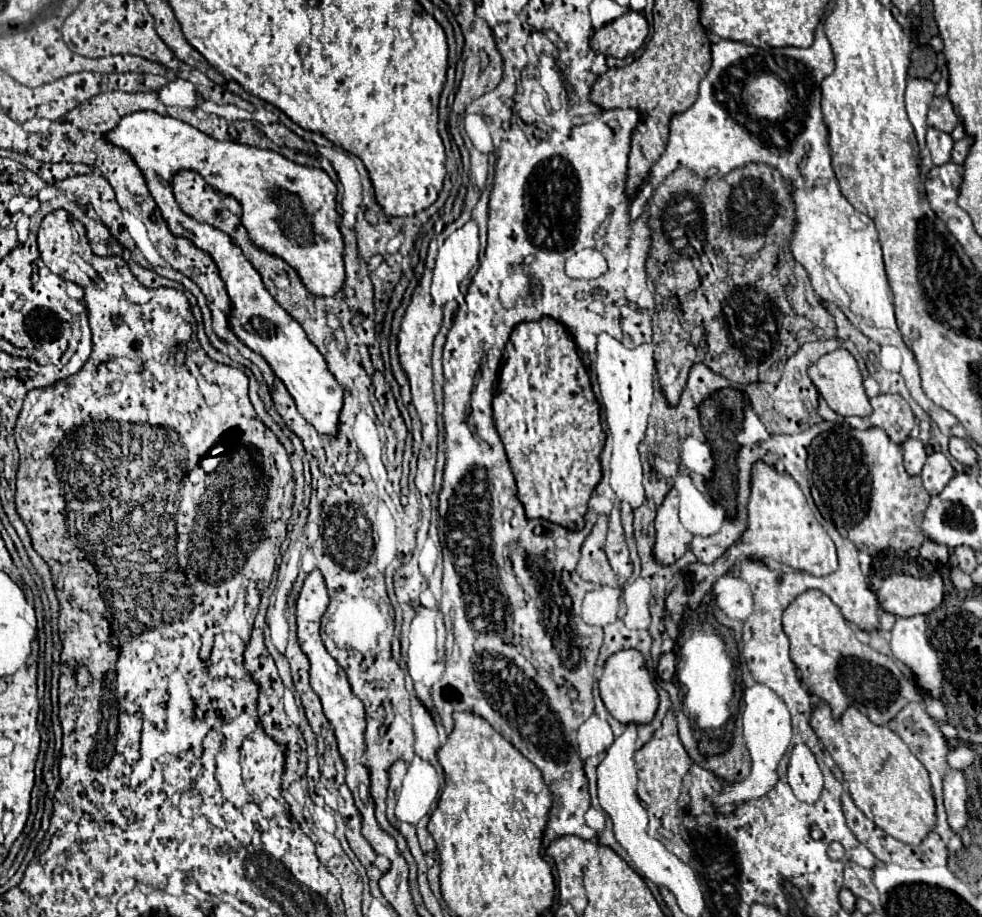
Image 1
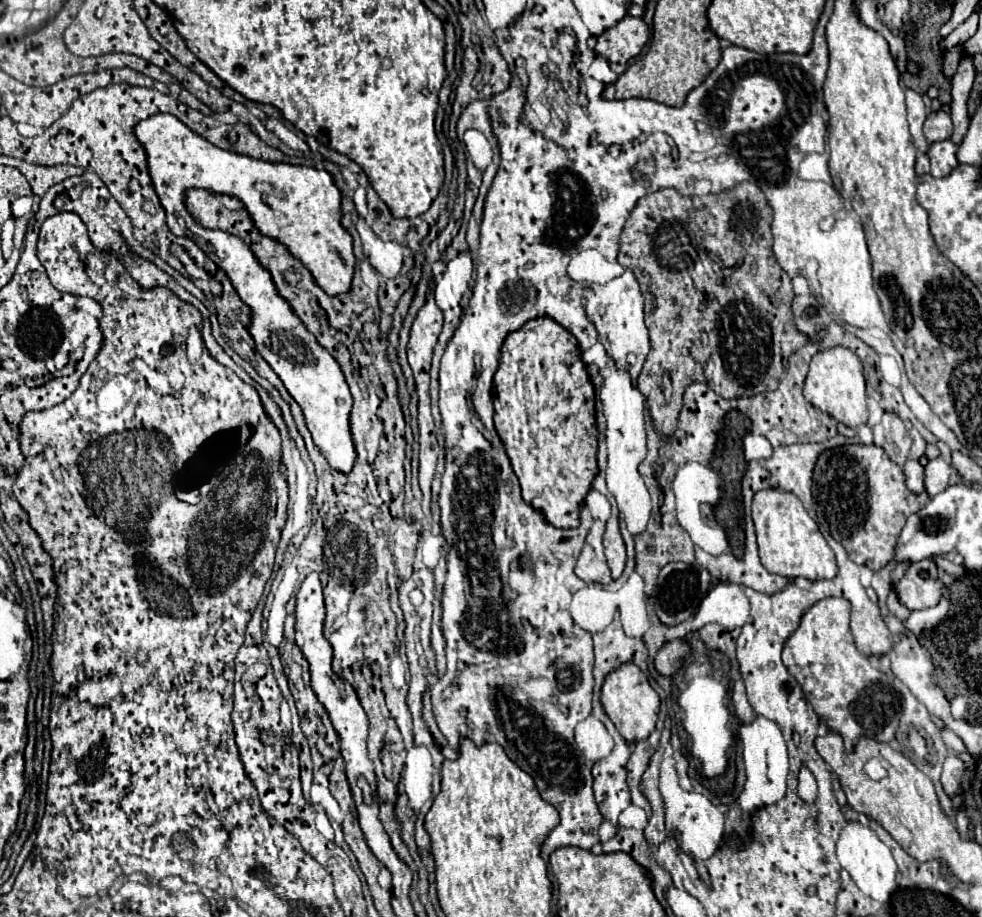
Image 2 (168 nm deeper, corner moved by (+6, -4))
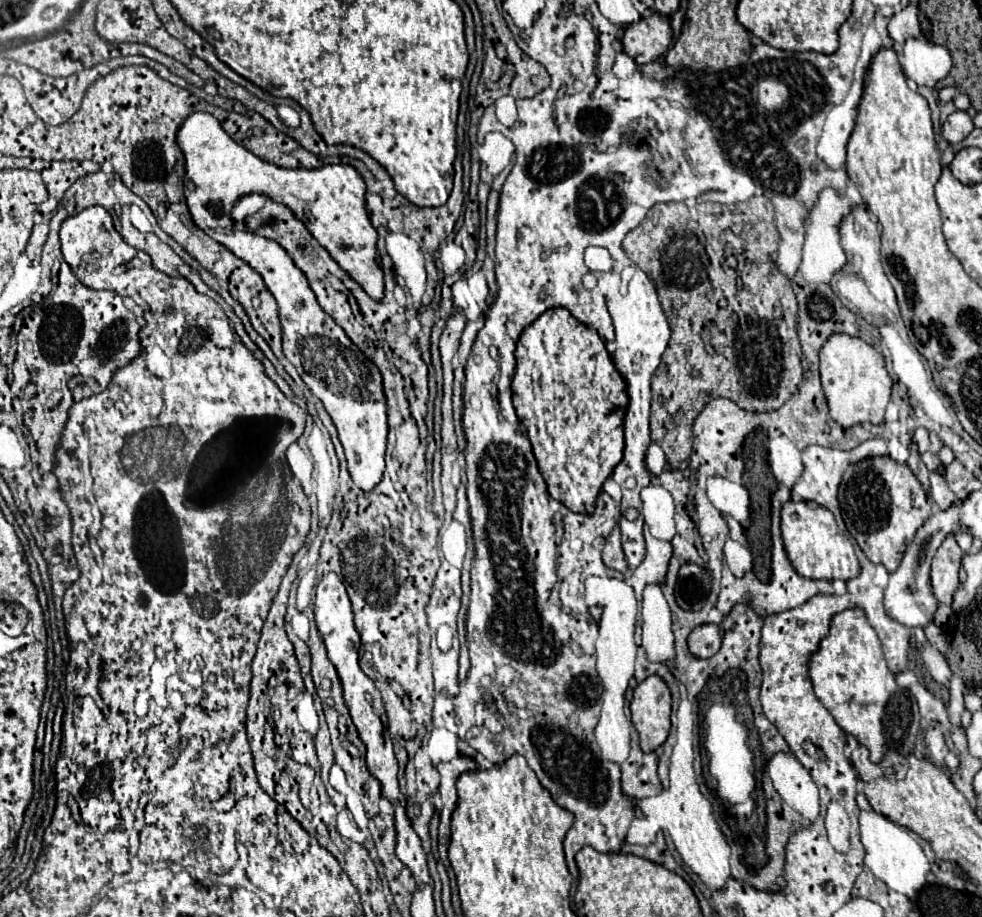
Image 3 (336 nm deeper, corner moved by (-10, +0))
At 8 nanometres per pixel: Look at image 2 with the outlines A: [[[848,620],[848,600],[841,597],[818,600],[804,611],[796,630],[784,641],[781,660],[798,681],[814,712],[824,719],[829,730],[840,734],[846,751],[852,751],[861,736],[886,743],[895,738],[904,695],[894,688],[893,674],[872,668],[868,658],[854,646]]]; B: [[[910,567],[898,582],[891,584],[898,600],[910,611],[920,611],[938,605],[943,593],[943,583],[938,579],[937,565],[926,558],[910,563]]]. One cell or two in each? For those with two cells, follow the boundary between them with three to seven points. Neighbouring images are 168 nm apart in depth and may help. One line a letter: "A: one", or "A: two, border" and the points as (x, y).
A: one
B: one

